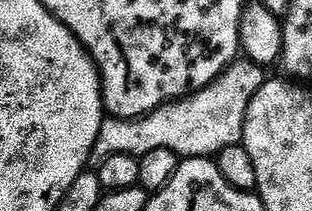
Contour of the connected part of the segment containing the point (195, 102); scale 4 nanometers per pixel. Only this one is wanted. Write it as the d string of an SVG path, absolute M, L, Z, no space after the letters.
M236 59L224 69L223 74L203 89L191 96L177 101L168 101L160 109L143 117L112 117L104 120L97 135L94 156L102 159L109 155L128 153L134 157L143 157L157 148L167 148L180 158L206 157L218 155L225 147L233 147L243 140L245 115L253 95L263 86L265 69L246 59Z

